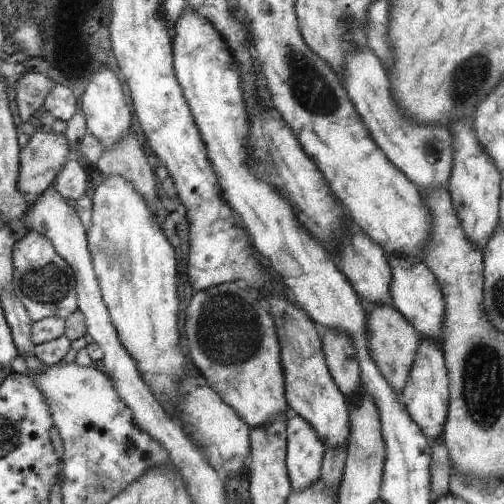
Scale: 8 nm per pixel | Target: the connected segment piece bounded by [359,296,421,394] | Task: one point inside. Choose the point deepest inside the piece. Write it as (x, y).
(394, 343)

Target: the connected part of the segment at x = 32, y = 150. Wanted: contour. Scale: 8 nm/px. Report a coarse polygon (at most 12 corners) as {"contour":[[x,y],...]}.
{"contour":[[65,134],[22,152],[21,190],[42,197],[70,161]]}

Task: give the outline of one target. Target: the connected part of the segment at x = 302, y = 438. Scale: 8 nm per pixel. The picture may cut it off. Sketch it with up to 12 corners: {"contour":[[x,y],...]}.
{"contour":[[291,413],[285,466],[294,491],[320,479],[325,450],[314,428]]}

